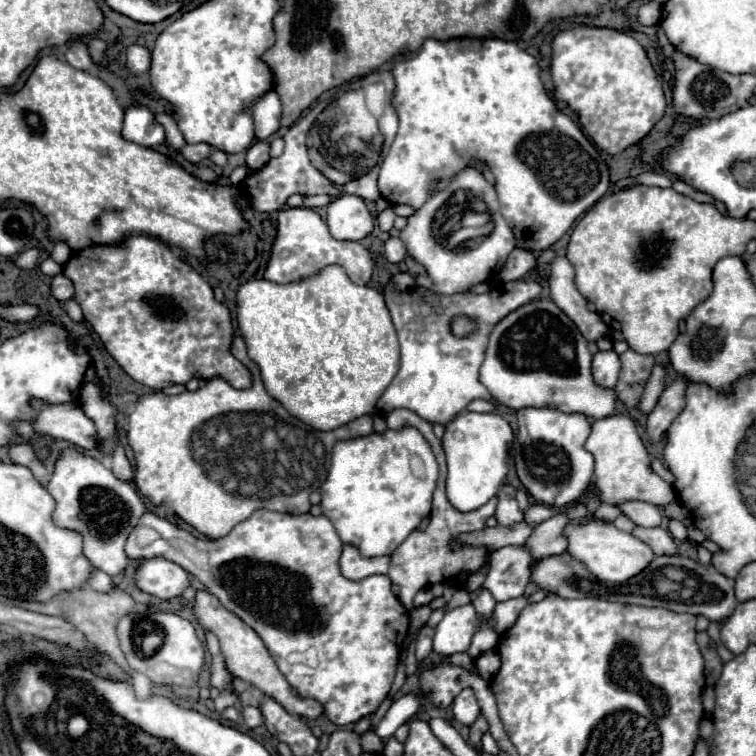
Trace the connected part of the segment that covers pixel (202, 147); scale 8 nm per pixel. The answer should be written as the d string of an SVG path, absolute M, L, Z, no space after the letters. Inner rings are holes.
M187 144L187 146L181 150L181 154L183 154L189 162L197 164L197 162L209 158L209 148L211 148L211 146L207 146L207 144Z

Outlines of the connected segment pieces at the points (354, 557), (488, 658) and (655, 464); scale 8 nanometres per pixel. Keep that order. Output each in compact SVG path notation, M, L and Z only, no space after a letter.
M343 546L339 568L341 568L341 574L349 580L363 580L371 574L387 574L389 556L363 558L353 546Z
M489 650L487 654L481 654L481 656L475 660L475 668L477 668L479 676L485 678L485 680L491 680L491 678L497 674L499 666L501 666L501 662L499 662L497 650Z
M654 459L651 463L651 467L654 472L656 472L665 482L669 482L671 486L675 484L675 476L669 472L669 470L664 466L664 464L658 460Z

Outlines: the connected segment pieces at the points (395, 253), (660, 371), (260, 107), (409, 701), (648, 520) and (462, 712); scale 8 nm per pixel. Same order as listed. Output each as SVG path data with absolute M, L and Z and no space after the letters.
M389 238L385 242L385 254L383 254L391 264L399 264L403 262L403 258L407 256L407 246L403 244L401 238Z
M655 364L653 374L651 374L651 378L645 386L645 394L643 394L643 400L641 400L641 412L649 414L653 410L659 394L665 388L665 374L667 374L667 366L665 364Z
M271 90L255 106L251 106L251 114L255 120L255 138L267 140L269 136L277 134L281 128L281 102L277 94Z
M405 694L401 698L395 698L389 712L385 714L385 718L379 722L379 726L375 728L375 734L381 736L383 740L391 738L395 734L395 730L405 724L419 708L419 704L425 702L425 698L417 696L417 694Z
M623 502L617 506L625 516L629 516L637 526L659 526L661 524L661 514L653 504L647 502Z
M465 688L461 694L457 694L457 698L453 700L451 708L453 708L455 720L465 724L465 726L471 726L481 714L477 698L475 698L475 692L471 688Z

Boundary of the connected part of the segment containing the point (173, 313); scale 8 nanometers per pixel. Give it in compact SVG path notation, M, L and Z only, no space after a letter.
M127 236L123 238L119 244L101 244L101 246L89 246L83 248L81 252L73 252L71 258L65 262L63 266L63 276L67 276L73 282L73 300L81 306L85 320L93 326L93 330L101 336L107 352L119 362L119 366L137 382L155 388L155 390L163 390L167 386L173 384L187 384L191 378L199 378L199 380L211 380L211 378L223 378L227 384L231 384L233 388L249 388L251 386L251 374L249 370L231 354L229 344L233 338L233 328L231 328L231 314L229 310L217 302L213 298L213 290L211 286L199 276L199 272L195 268L191 268L179 254L175 254L175 250L171 250L171 246L167 246L161 240L155 238L147 238L147 236Z

